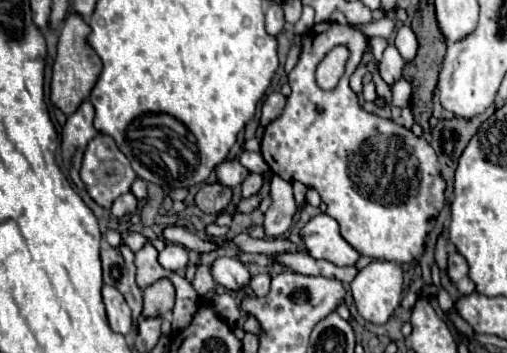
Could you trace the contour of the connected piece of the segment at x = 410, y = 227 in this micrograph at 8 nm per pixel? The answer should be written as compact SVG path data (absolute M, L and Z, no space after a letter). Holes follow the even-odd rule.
M323 21L307 29L301 37L299 63L289 73L291 95L281 117L277 117L273 123L265 127L261 151L275 175L289 183L299 181L308 188L317 190L322 202L327 205L326 213L341 225L343 239L361 255L395 263L411 263L423 255L425 239L435 227L435 219L445 205L447 183L437 167L437 155L425 137L415 137L411 129L397 125L391 119L379 117L375 113L367 113L359 105L355 91L349 87L349 77L357 69L365 47L367 35L357 33L349 25ZM339 43L347 43L351 51L347 71L341 77L337 89L321 91L313 81L313 69L323 59L323 55Z

